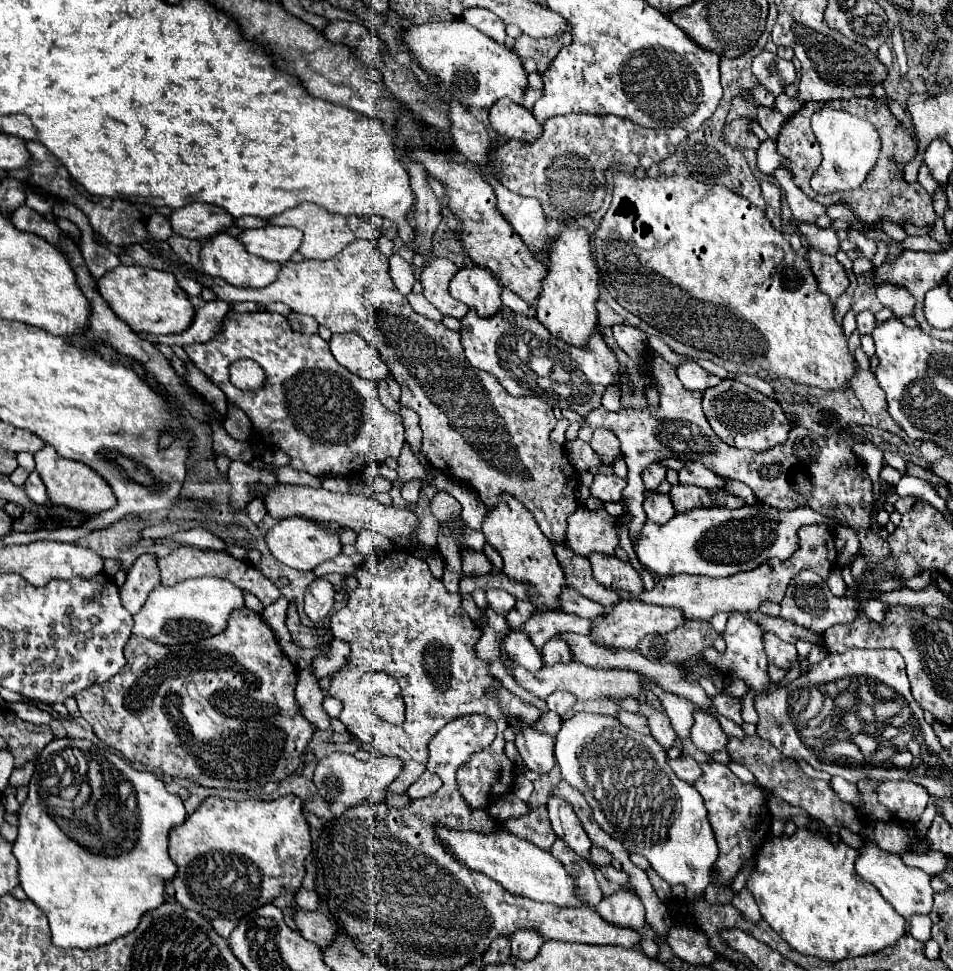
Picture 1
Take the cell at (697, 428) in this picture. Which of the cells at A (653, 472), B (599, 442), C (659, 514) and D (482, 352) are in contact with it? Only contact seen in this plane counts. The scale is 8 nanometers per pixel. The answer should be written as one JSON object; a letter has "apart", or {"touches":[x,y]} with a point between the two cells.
{"A":{"touches":[643,470]},"B":{"touches":[614,434]},"C":{"touches":[642,506]},"D":{"touches":[591,410]}}

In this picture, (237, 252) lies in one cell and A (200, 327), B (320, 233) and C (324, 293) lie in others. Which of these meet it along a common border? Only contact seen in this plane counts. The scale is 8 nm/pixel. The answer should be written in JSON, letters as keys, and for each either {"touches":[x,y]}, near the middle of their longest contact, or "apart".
{"A":"apart","B":"apart","C":{"touches":[243,286]}}

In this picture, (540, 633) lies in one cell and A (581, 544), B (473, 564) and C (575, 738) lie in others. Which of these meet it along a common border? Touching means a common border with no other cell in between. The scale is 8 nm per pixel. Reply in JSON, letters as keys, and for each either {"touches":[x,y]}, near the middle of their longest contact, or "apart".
{"A":"apart","B":"apart","C":"apart"}

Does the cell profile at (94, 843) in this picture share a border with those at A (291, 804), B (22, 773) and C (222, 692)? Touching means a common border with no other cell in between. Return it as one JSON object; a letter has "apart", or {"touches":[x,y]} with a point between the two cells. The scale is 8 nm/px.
{"A":{"touches":[171,857]},"B":{"touches":[33,772]},"C":{"touches":[107,747]}}

